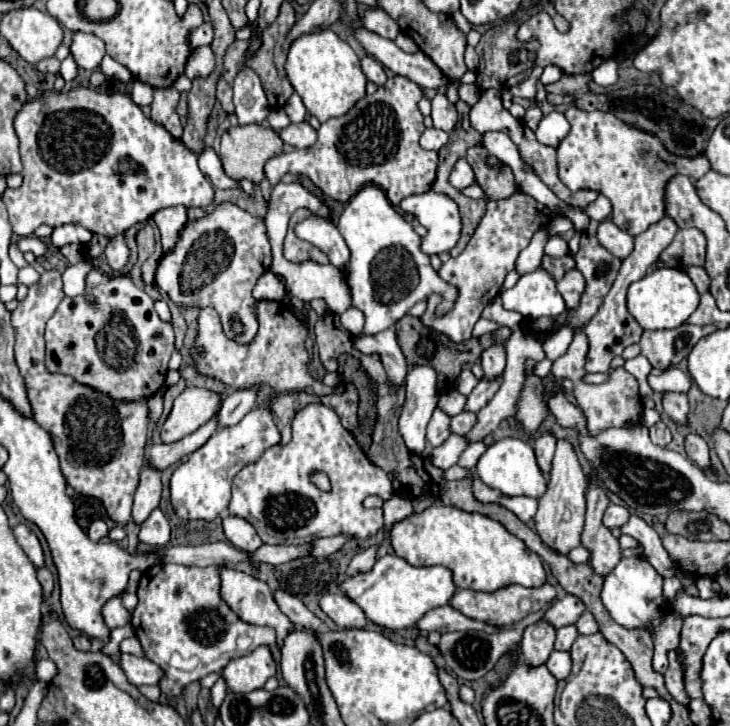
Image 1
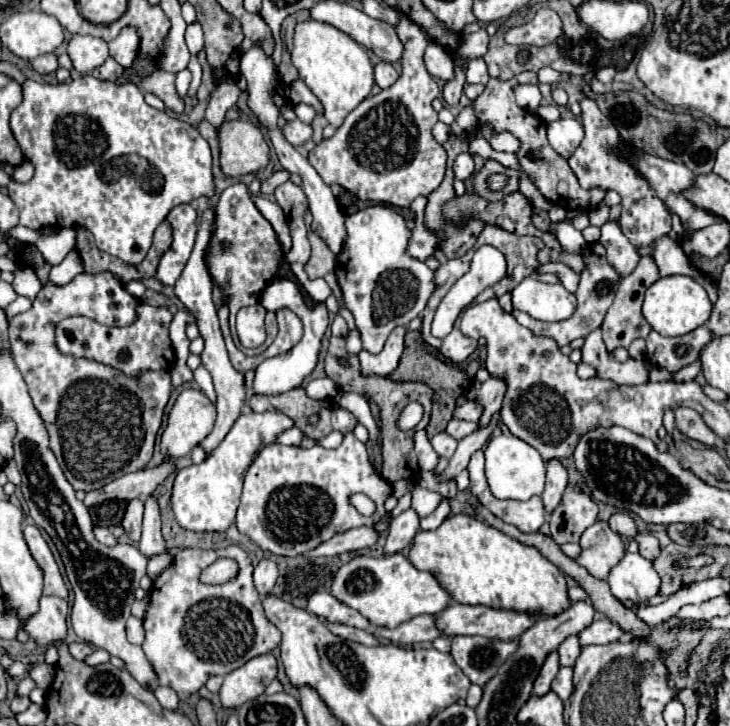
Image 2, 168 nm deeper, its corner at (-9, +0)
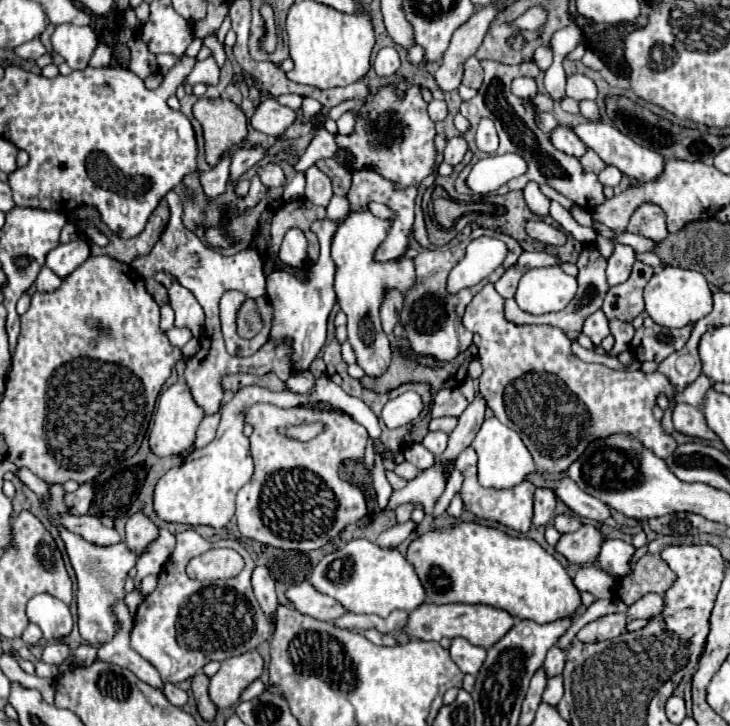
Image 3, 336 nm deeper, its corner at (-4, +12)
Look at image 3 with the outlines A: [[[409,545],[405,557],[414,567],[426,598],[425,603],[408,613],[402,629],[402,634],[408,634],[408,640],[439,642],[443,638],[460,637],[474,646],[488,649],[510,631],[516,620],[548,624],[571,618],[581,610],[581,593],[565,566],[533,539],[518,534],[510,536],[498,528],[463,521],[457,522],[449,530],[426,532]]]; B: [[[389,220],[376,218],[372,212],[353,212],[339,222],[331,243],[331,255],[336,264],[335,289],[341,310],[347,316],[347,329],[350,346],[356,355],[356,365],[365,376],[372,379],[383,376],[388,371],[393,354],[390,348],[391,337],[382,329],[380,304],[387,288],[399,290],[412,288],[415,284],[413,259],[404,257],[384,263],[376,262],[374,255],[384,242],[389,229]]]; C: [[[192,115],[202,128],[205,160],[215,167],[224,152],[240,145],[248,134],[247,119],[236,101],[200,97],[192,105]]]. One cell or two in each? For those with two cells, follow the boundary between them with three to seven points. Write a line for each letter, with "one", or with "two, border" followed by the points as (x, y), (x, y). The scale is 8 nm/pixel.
A: two, border (425, 603), (482, 603), (504, 609), (515, 620)
B: one
C: one

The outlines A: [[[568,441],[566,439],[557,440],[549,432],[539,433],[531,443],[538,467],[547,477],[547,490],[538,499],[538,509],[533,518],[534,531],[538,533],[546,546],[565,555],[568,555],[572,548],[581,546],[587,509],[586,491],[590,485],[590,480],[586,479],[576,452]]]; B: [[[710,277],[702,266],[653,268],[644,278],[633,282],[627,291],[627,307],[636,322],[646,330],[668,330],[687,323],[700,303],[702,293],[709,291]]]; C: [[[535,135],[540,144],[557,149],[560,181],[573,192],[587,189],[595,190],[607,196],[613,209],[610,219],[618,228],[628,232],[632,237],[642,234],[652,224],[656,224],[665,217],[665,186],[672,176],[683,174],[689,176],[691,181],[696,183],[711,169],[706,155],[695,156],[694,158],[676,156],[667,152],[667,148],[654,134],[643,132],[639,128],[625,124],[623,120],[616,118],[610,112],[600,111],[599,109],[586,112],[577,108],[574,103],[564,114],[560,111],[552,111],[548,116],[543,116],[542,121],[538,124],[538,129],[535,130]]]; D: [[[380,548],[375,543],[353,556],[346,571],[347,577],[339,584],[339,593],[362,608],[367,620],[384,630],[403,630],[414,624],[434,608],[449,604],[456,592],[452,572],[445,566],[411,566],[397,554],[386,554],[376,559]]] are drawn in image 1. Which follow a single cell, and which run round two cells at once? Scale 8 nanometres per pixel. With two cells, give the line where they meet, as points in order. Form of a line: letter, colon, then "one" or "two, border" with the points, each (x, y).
A: two, border (557, 440), (552, 459), (548, 477)
B: two, border (679, 268), (688, 276), (700, 295)
C: two, border (564, 114), (570, 129), (557, 145), (557, 148)
D: two, border (376, 559), (367, 571), (361, 571), (347, 577)

